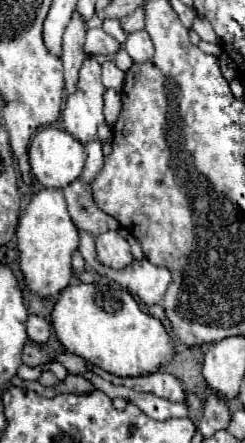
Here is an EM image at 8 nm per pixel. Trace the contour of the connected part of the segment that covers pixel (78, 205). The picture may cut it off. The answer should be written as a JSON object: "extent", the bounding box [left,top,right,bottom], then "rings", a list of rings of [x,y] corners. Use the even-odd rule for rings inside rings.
{"extent":[64,180,120,236],"rings":[[[76,180],[64,188],[64,200],[68,206],[70,218],[76,222],[76,226],[90,232],[92,236],[120,228],[120,224],[112,216],[104,214],[96,206],[92,198],[92,188],[82,180]]]}

